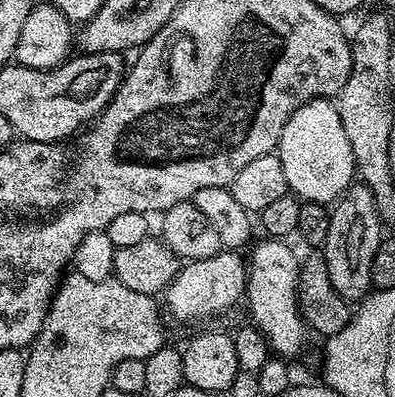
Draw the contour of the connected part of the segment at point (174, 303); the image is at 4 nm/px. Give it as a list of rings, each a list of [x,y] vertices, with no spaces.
[[[224,250],[211,258],[188,261],[165,290],[163,299],[170,314],[177,320],[189,322],[219,314],[244,297],[247,284],[246,259],[238,251]]]

